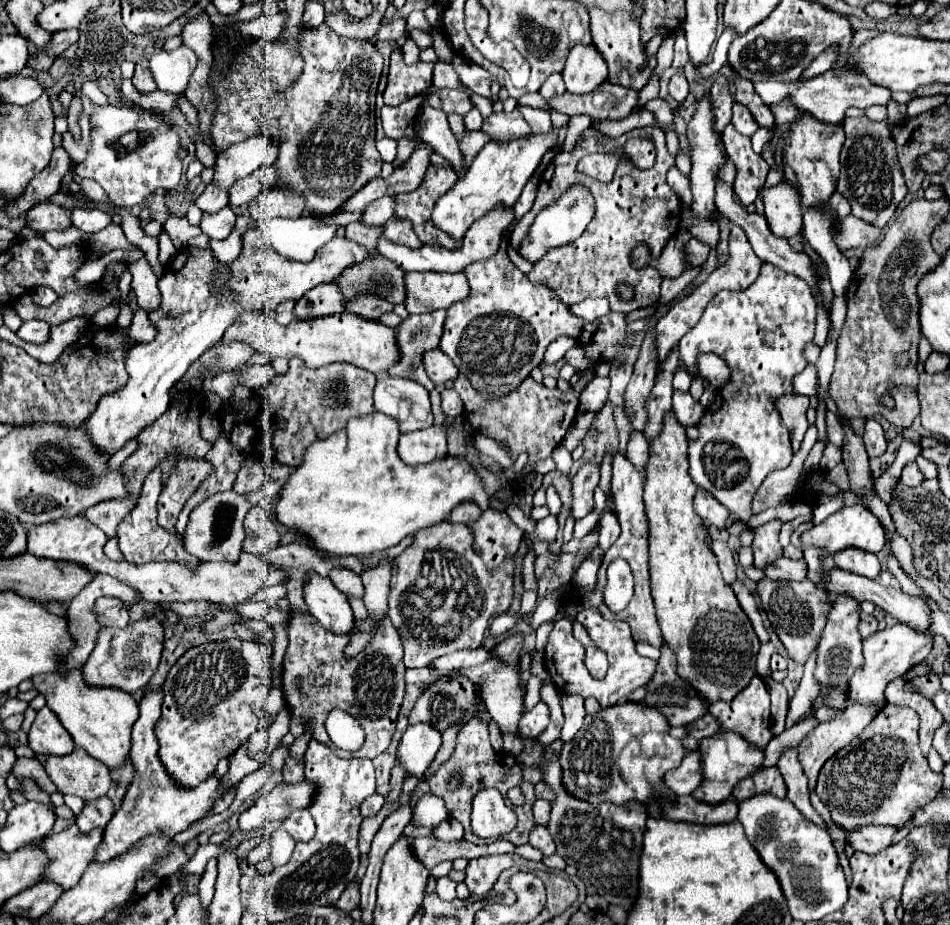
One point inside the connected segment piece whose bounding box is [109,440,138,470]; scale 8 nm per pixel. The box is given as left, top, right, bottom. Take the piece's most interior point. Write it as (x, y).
(117, 459)

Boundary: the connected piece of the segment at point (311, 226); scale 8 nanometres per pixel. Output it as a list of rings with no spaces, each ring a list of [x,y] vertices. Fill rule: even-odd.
[[[311,216],[274,218],[270,224],[269,240],[272,248],[286,258],[301,262],[314,258],[314,252],[330,242],[338,230],[336,224],[324,224]]]

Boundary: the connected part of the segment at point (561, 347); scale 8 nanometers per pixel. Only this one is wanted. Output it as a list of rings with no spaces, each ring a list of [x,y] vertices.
[[[560,336],[554,340],[547,348],[543,362],[547,365],[556,363],[560,358],[562,359],[565,353],[572,347],[578,344],[577,340],[567,336]]]

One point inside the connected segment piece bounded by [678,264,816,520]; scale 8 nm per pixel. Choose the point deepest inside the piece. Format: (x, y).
(761, 332)

